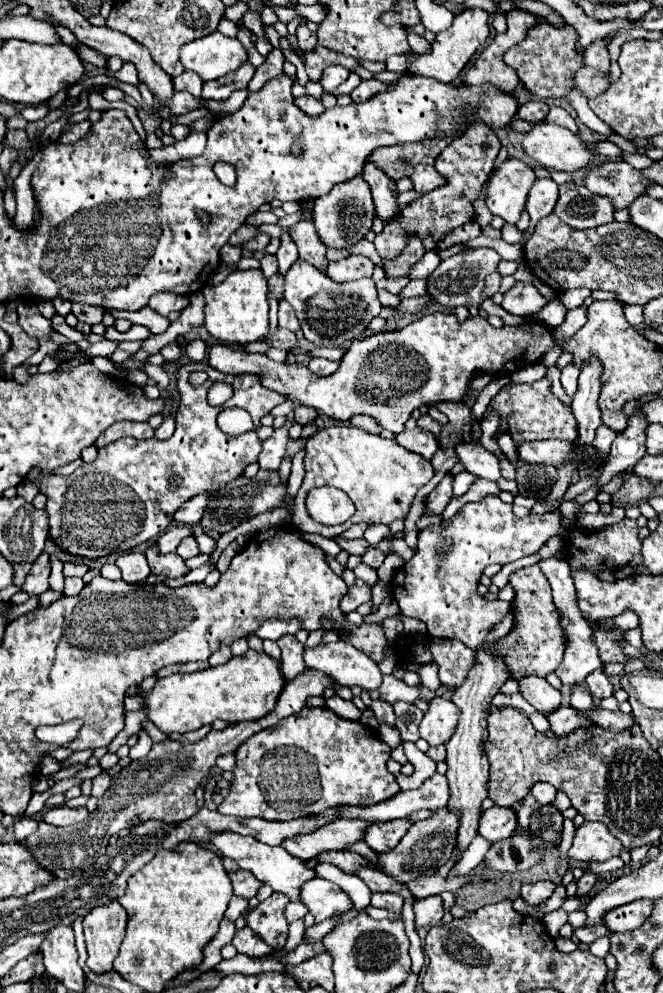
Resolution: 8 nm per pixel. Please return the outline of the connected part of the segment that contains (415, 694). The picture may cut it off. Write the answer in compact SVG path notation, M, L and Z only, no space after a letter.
M384 676L382 680L382 688L370 692L370 698L372 700L384 700L388 704L394 704L398 700L402 702L408 702L408 704L414 704L416 700L424 700L424 702L432 702L436 694L430 690L430 688L424 688L424 686L408 686L404 684L404 680L398 680L394 676Z

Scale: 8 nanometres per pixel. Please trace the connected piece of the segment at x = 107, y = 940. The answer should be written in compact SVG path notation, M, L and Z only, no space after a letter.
M116 900L94 908L84 916L84 936L88 948L88 968L96 974L112 970L112 960L118 956L120 942L126 932L126 910Z

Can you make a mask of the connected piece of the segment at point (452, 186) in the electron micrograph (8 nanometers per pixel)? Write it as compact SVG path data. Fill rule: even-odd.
M474 124L474 128L468 128L462 138L456 138L452 144L448 144L434 164L436 170L444 174L446 184L408 204L398 220L384 226L382 234L378 234L374 240L378 254L382 258L398 258L402 248L406 246L410 232L416 232L420 238L432 236L434 240L440 240L456 226L474 220L472 204L478 198L482 184L488 180L490 172L494 170L494 160L498 152L500 152L500 140L496 138L494 132L490 132L490 128L482 128L482 124Z

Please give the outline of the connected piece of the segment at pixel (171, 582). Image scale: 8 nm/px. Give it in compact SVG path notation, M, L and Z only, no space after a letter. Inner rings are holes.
M209 559L203 566L198 569L191 570L190 573L179 579L167 579L164 584L168 584L171 588L178 588L194 582L203 582L206 576L210 573L211 560Z

